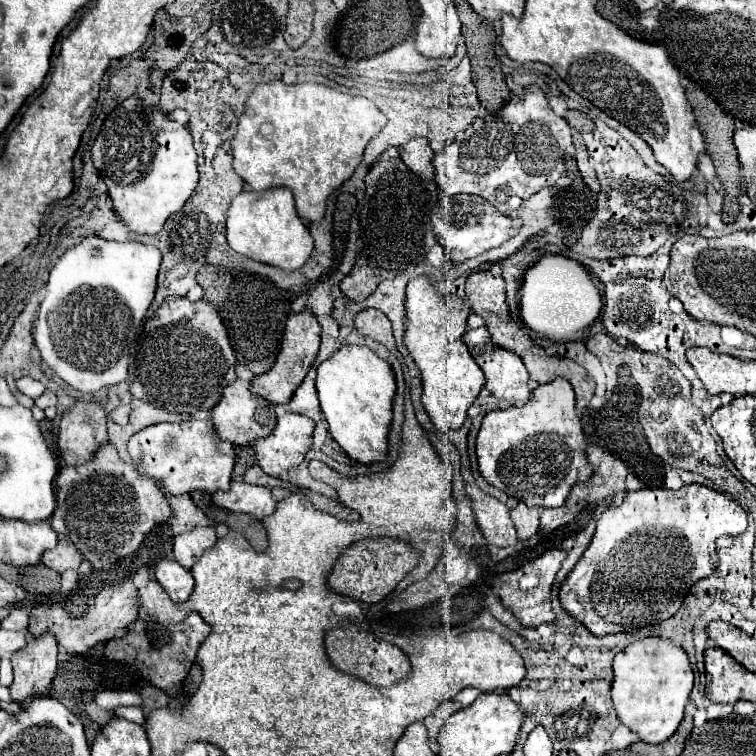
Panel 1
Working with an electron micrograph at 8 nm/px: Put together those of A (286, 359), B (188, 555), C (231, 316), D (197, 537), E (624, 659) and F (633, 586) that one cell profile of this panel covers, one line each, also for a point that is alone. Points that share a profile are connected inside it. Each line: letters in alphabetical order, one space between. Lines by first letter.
A
B D
C
E
F

